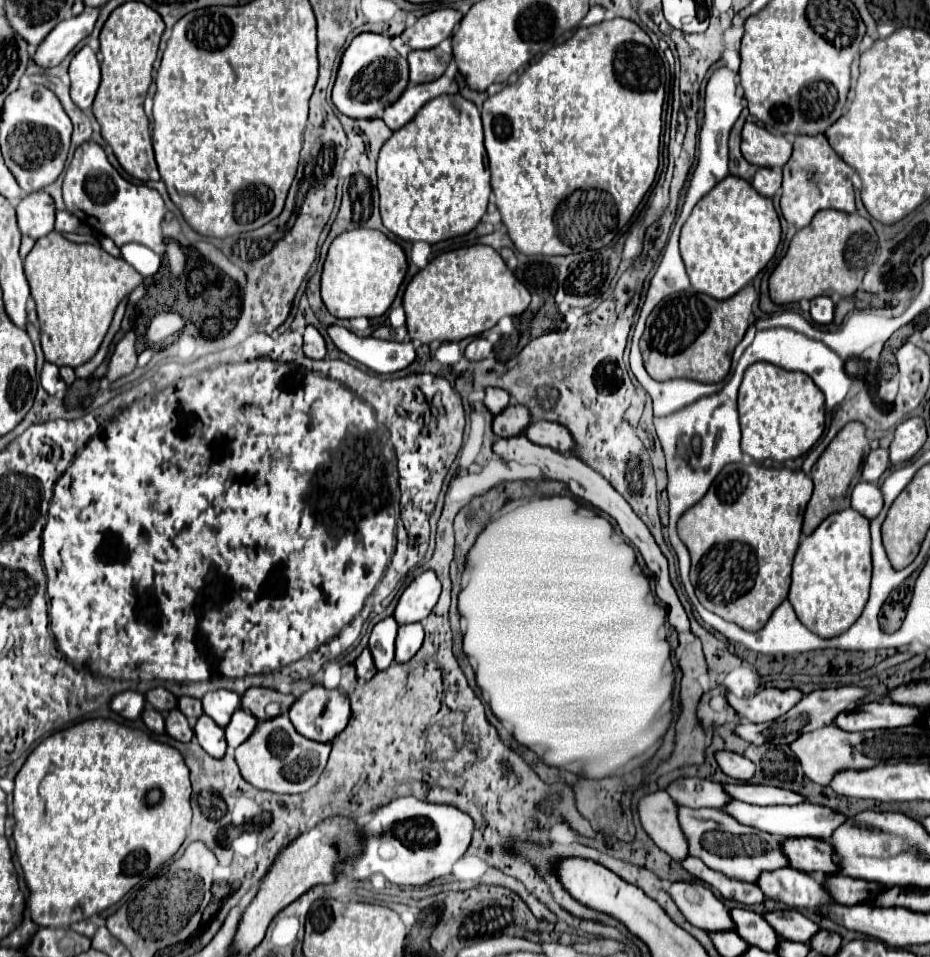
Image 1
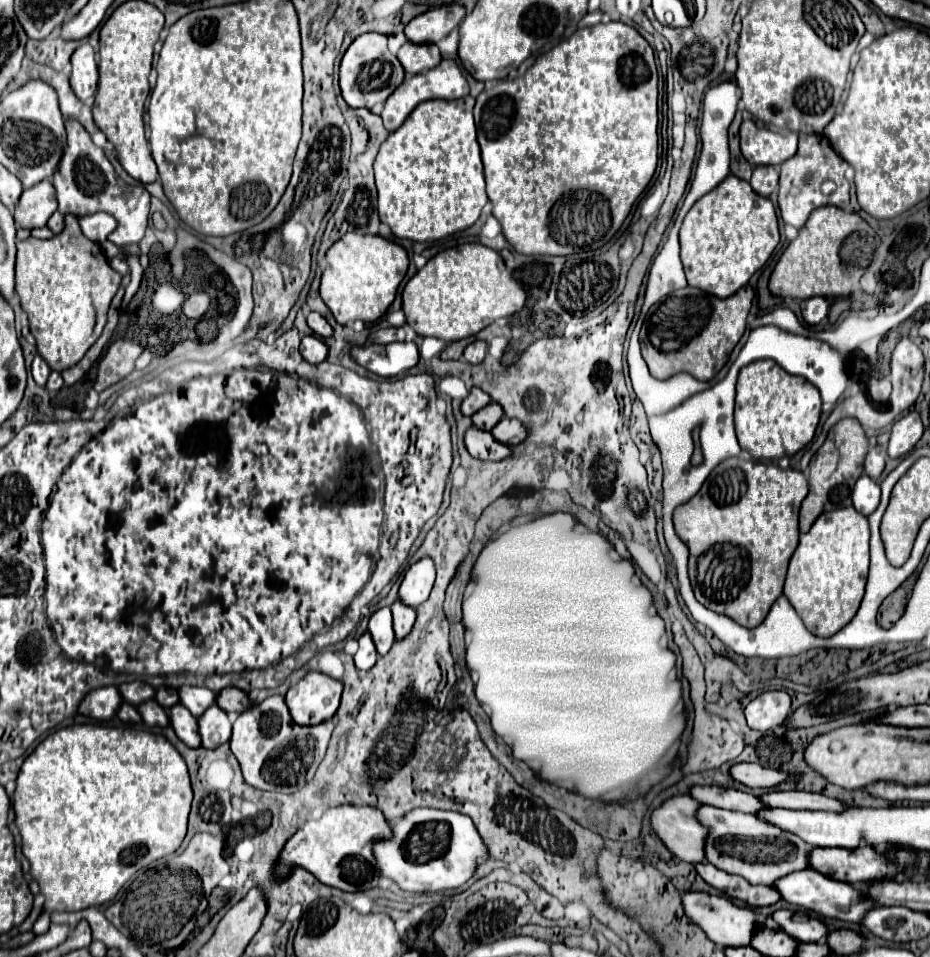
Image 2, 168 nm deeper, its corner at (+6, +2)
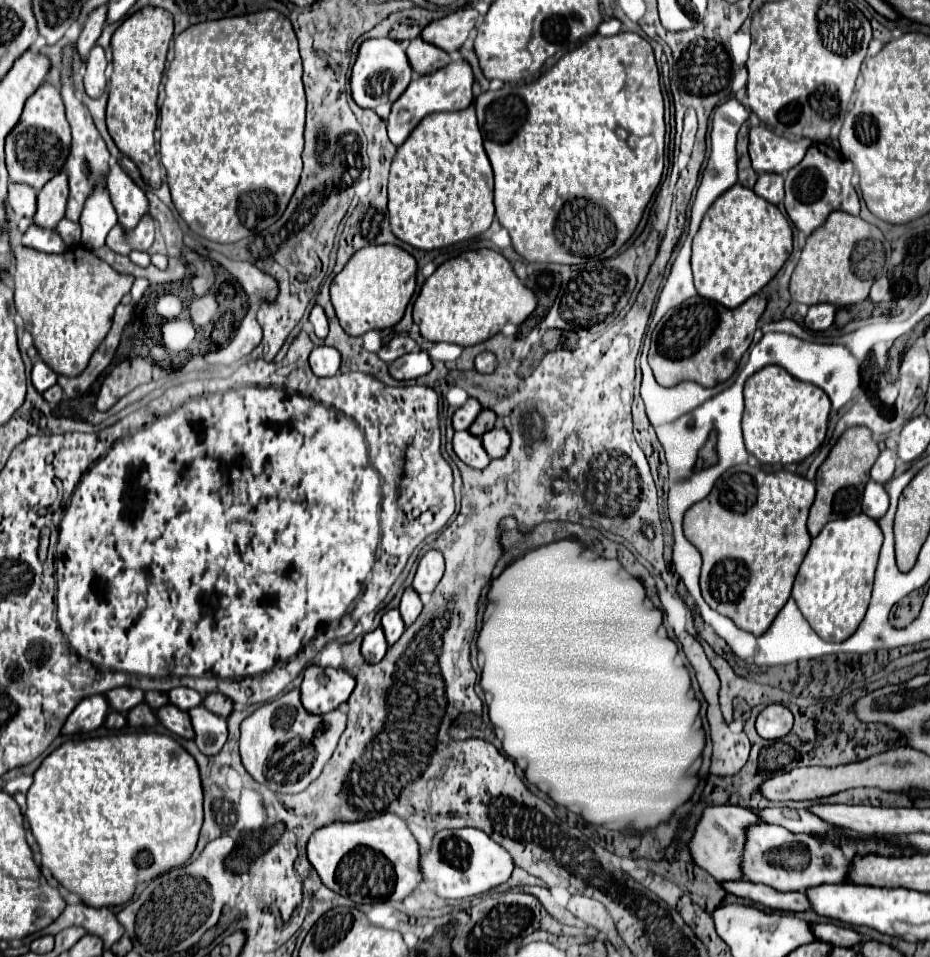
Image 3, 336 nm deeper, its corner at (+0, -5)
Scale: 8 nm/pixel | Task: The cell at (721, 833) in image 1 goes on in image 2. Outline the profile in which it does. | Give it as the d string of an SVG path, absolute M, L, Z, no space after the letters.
M701 806L697 810L697 820L707 824L705 830L709 832L705 840L705 860L723 872L743 876L751 884L771 886L777 878L809 866L807 856L811 852L811 844L805 844L801 838L767 824L759 816L731 812L715 806Z

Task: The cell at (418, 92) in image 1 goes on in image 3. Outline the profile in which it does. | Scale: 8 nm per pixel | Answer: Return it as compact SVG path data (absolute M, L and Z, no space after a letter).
M459 59L449 63L447 67L431 73L431 75L423 75L417 77L409 83L407 91L393 103L391 107L391 115L387 119L387 131L389 131L389 139L393 145L403 145L405 139L409 137L409 133L419 125L419 121L429 115L429 113L437 113L437 111L459 111L459 109L467 109L473 101L473 93L471 93L471 85L473 85L473 73L467 61Z

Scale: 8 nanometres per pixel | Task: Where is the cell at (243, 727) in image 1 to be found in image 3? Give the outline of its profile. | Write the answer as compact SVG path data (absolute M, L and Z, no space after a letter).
M193 707L187 711L195 731L195 743L201 753L217 755L227 741L227 723L223 717L207 711L205 707Z

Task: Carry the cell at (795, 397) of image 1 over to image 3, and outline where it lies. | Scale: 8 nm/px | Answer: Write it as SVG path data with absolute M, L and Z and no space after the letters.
M767 365L745 381L743 395L745 406L741 427L744 444L749 451L748 460L745 461L749 467L762 468L764 465L786 466L789 463L799 463L823 443L827 433L827 419L831 411L831 401L823 389L791 377L779 365Z

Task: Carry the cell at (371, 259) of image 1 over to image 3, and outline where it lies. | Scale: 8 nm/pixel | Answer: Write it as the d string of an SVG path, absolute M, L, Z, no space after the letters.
M371 245L359 249L331 283L331 303L341 327L351 337L361 337L371 329L397 325L417 287L417 261L397 245Z

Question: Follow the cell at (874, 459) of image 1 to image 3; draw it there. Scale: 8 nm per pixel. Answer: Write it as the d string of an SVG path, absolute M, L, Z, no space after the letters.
M883 449L881 455L877 457L875 465L871 467L871 479L885 485L893 477L895 465L897 465L897 453L891 449Z

